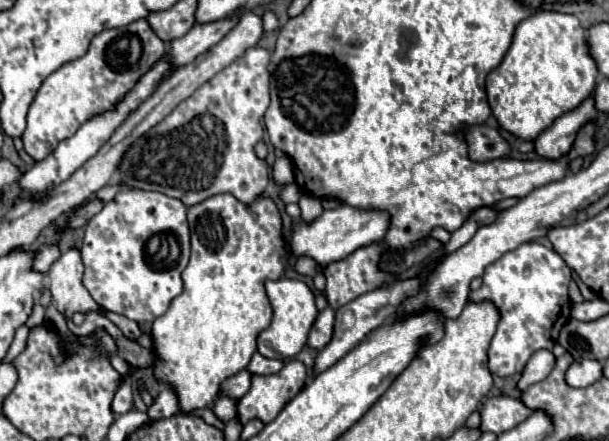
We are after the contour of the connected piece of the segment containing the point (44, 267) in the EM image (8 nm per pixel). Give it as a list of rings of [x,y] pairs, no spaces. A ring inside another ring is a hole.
[[[48,245],[48,247],[40,247],[36,261],[34,261],[34,269],[40,273],[46,273],[50,269],[50,265],[60,257],[60,249],[56,245]]]

